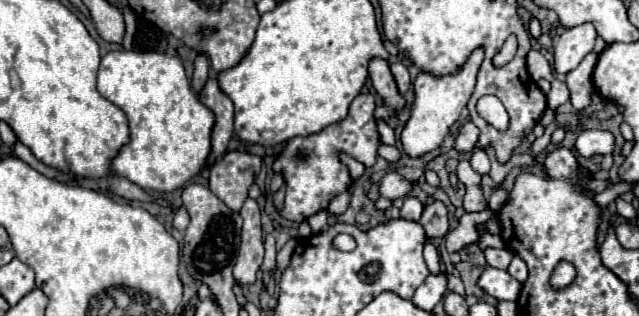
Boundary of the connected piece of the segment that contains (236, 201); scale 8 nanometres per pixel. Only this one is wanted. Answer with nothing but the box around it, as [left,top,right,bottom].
[209,151,261,211]

